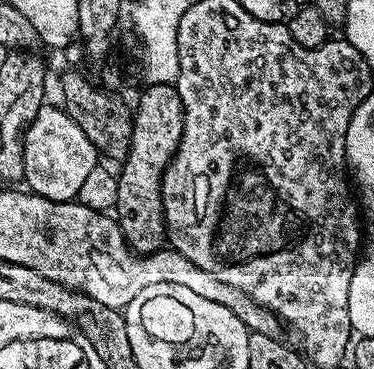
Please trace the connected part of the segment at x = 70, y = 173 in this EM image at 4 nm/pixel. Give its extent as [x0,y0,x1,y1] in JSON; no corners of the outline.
[22,106,100,201]

